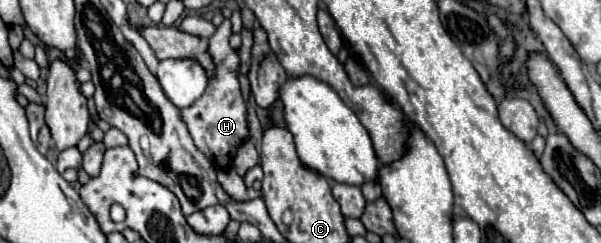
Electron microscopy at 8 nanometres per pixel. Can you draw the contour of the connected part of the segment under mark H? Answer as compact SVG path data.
M223 20L217 32L209 38L209 52L215 60L215 80L211 80L205 94L191 106L181 110L181 118L185 120L189 134L193 136L195 146L219 168L231 166L237 146L247 138L247 106L241 98L237 68L239 68L239 54L229 46L231 36L231 20Z

